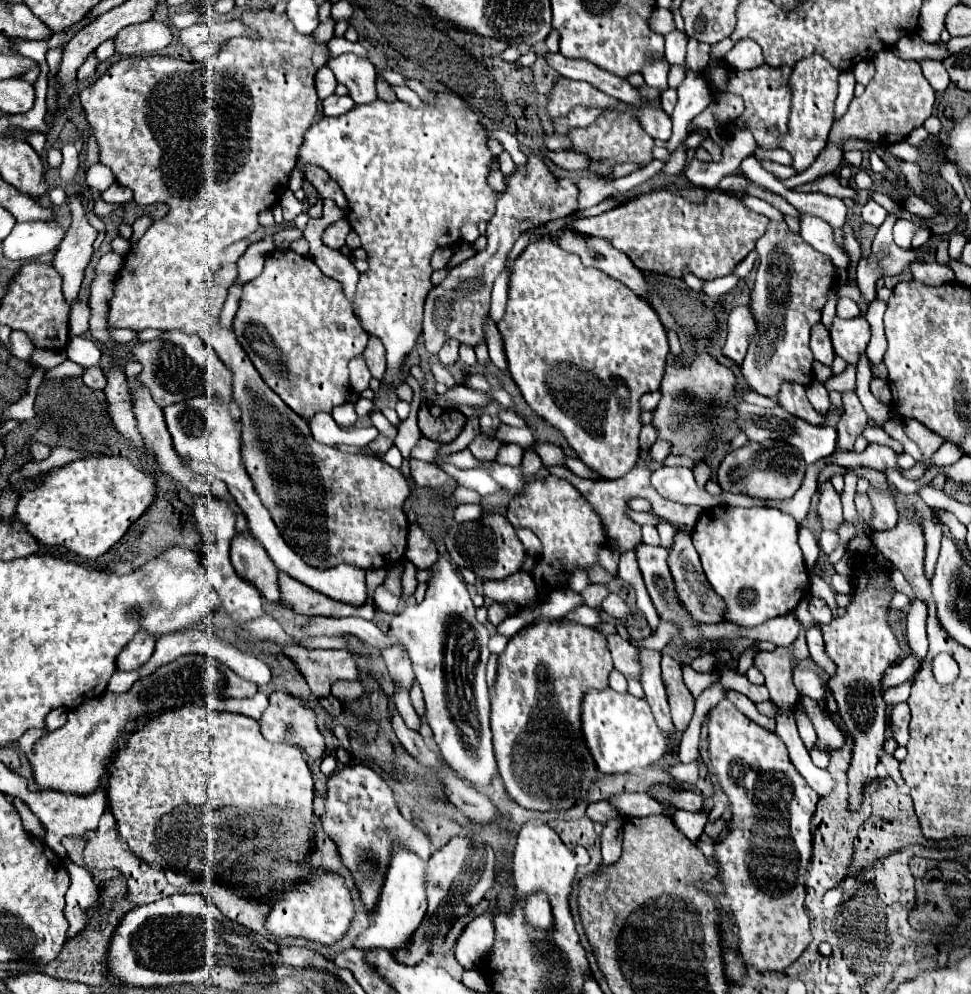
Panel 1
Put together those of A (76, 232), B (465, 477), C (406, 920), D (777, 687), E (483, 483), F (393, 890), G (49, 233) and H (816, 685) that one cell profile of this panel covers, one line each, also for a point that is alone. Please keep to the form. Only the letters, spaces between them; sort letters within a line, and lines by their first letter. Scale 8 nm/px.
A
B E
C F
D
G
H

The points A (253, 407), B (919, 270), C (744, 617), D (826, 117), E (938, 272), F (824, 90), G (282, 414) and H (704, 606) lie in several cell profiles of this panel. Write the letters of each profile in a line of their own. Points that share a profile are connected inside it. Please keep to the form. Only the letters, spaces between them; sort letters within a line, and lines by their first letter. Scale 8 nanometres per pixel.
A G
B E
C
D F
H

